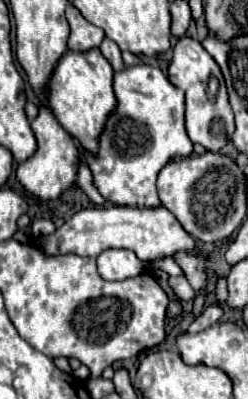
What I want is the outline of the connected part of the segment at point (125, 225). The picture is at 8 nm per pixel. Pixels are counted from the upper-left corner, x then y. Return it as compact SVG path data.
M94 207L78 211L70 221L56 229L56 233L44 237L44 251L50 255L76 253L82 257L98 257L104 249L124 247L134 251L142 261L150 263L158 257L172 257L176 251L194 253L194 239L182 229L178 219L166 209L140 209L140 207Z

